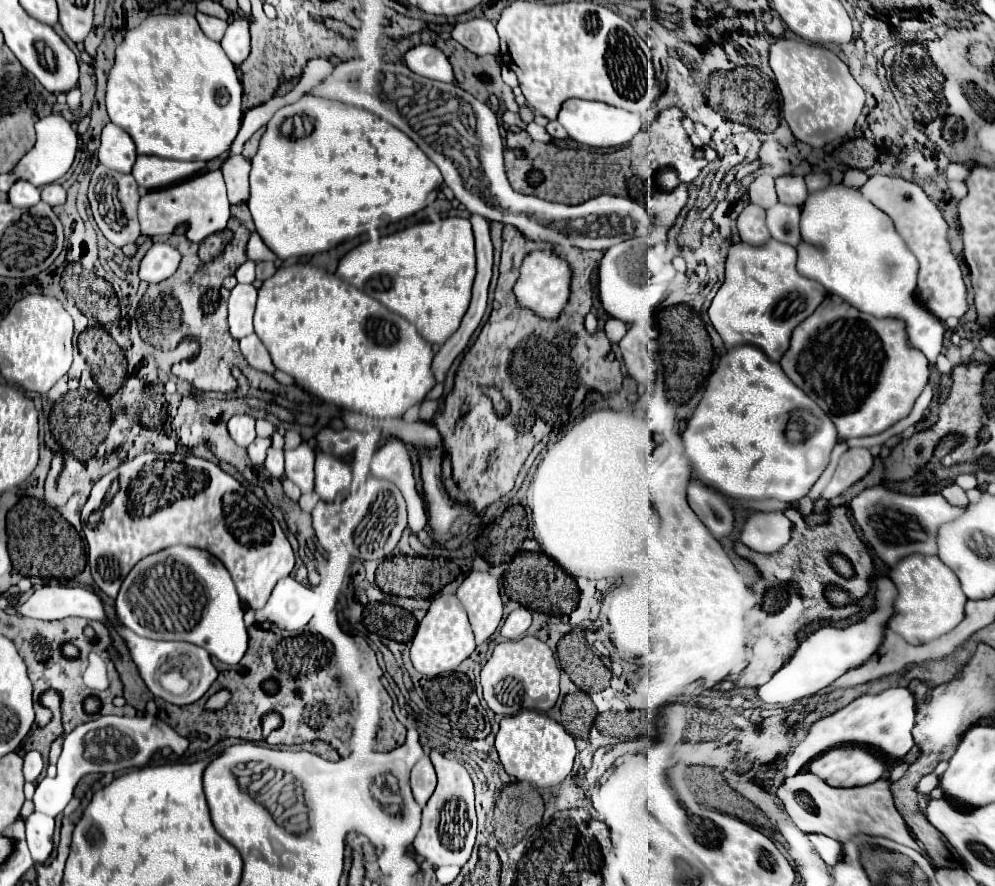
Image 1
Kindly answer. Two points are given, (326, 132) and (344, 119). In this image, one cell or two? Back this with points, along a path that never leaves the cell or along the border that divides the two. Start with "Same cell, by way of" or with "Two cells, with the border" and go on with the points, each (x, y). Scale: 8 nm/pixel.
Same cell, by way of (333, 124)

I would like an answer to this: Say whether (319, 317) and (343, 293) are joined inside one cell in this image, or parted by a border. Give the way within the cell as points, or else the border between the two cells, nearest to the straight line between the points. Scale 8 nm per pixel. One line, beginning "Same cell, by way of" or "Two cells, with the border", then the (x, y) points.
Same cell, by way of (328, 314)

